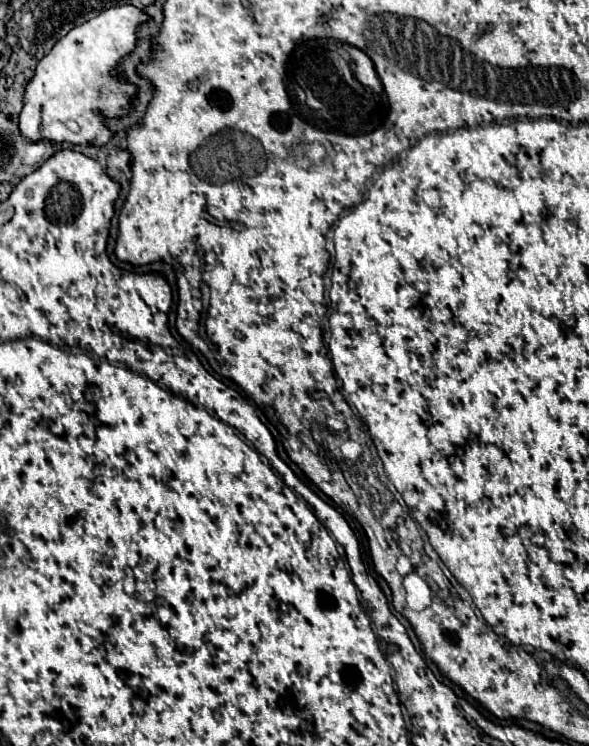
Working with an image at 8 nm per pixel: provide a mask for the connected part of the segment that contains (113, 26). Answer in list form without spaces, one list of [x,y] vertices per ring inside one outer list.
[[[119,5],[103,11],[101,15],[89,19],[79,27],[73,27],[63,39],[59,39],[51,49],[51,53],[39,61],[33,79],[27,83],[25,105],[19,115],[19,127],[23,137],[31,141],[49,139],[57,143],[69,141],[73,145],[95,145],[95,147],[107,145],[107,141],[115,135],[115,131],[107,127],[105,119],[121,119],[133,113],[135,99],[139,93],[139,87],[135,83],[121,79],[117,63],[121,63],[123,57],[133,53],[139,41],[137,31],[143,23],[149,23],[149,19],[151,17],[135,5]]]

